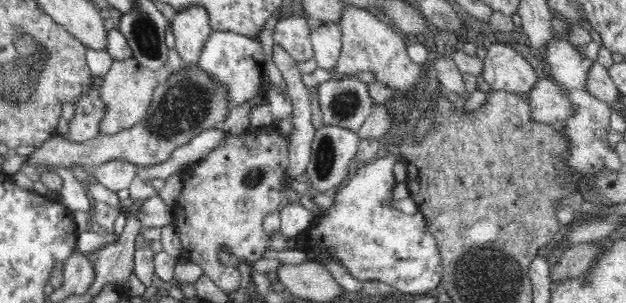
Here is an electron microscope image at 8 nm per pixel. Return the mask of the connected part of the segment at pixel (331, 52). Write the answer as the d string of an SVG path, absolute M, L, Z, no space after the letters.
M314 23L311 26L313 57L317 67L334 69L342 47L342 33L338 24Z

